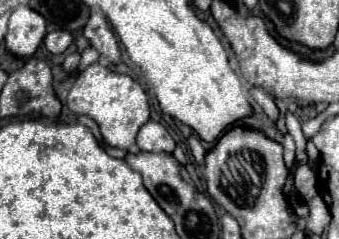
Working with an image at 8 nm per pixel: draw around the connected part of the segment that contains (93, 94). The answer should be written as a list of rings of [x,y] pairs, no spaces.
[[[93,63],[83,73],[79,73],[67,95],[67,107],[77,115],[91,117],[99,125],[103,139],[111,147],[125,151],[135,143],[141,125],[149,121],[149,99],[141,85],[127,75],[107,71],[107,67],[101,63]]]

